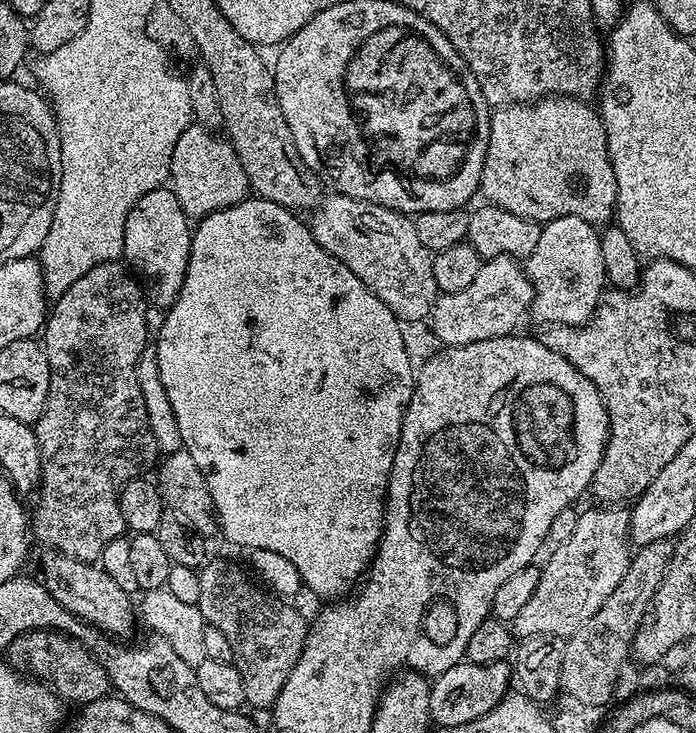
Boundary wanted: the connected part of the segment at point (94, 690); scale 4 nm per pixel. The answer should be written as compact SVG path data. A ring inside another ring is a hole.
M21 634L10 649L11 656L11 667L23 670L29 677L47 684L65 702L73 700L77 706L83 706L109 695L110 681L108 679L108 671L97 662L96 657L83 644L63 634Z

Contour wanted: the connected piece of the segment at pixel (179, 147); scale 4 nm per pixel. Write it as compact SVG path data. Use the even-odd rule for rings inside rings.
M193 122L174 146L168 167L170 187L182 210L190 218L203 218L218 210L226 210L250 196L246 170L242 170L242 162L238 160L234 146L217 132L211 132L199 122Z

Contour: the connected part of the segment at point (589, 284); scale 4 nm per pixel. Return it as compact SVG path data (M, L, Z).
M567 216L554 218L540 229L538 246L534 246L534 254L526 258L528 281L532 283L531 315L537 316L541 325L575 324L577 326L587 322L596 313L600 305L602 293L606 288L604 267L602 266L602 246L600 232L590 223L582 222L582 218Z

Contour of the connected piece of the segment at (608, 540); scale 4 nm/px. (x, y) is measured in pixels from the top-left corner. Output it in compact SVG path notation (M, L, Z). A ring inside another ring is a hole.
M624 506L595 507L583 509L574 534L551 549L552 557L540 568L540 581L530 596L530 602L526 602L526 606L522 606L510 621L517 637L573 636L599 610L602 602L614 594L618 582L622 582L630 559L629 509Z

